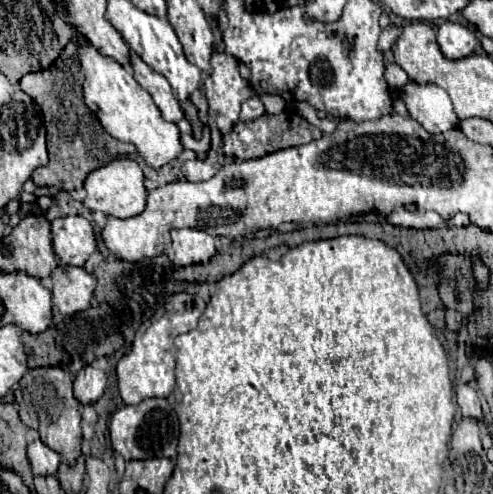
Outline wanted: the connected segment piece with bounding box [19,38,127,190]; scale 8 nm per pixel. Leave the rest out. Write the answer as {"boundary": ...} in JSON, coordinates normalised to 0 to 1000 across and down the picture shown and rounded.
{"boundary":[[[152,77],[136,85],[124,113],[95,142],[51,150],[39,170],[43,182],[79,211],[95,259],[99,332],[67,344],[63,364],[71,377],[112,377],[128,385],[152,385],[156,377],[164,381],[181,348],[258,312],[258,296],[217,271],[201,239],[168,206],[168,142],[160,130],[160,89]]]}

